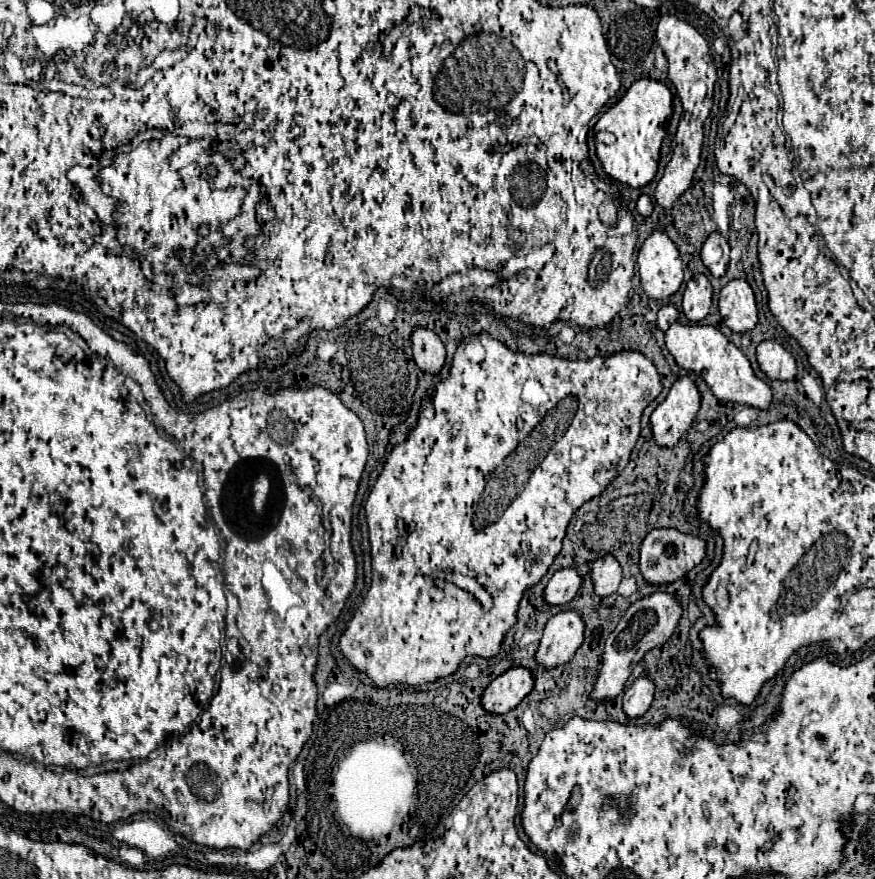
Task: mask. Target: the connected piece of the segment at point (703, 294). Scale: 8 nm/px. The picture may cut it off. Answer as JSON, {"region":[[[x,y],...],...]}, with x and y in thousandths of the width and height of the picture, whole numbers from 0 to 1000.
{"region":[[[795,311],[782,329],[779,354],[789,365],[802,365],[814,349],[814,324],[807,313]]]}

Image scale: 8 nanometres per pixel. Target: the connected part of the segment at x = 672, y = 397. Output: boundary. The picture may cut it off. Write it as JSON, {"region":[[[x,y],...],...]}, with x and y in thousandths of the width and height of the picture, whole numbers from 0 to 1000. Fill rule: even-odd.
{"region":[[[784,427],[770,433],[763,452],[743,472],[745,497],[754,509],[770,509],[789,488],[800,465],[800,445]]]}

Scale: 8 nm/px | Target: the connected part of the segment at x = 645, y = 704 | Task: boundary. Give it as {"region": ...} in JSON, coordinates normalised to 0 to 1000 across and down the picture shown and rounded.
{"region":[[[741,770],[727,772],[711,793],[711,807],[713,807],[715,816],[718,818],[734,816],[741,809],[745,793],[747,793],[747,777]]]}

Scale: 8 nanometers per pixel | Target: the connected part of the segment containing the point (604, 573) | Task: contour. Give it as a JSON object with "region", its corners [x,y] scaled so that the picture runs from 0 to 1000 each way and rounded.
{"region":[[[690,631],[688,636],[674,638],[674,659],[679,675],[683,679],[695,679],[706,672],[711,661],[711,647],[702,631]]]}

